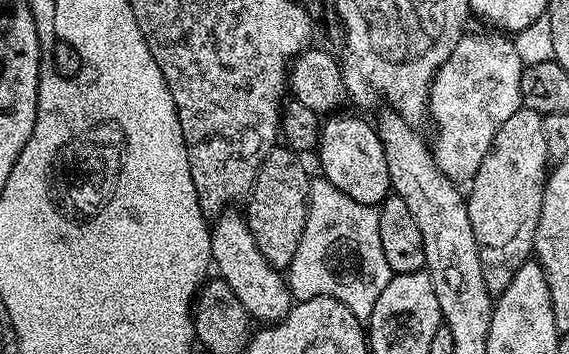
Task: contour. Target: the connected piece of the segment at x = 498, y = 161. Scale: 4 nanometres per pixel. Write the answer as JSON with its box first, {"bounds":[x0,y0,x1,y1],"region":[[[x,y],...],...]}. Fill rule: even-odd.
{"bounds":[467,107,547,298],"region":[[[521,107],[511,114],[511,118],[499,126],[467,188],[471,230],[475,230],[483,282],[494,298],[511,286],[511,278],[515,278],[518,270],[534,255],[533,243],[547,179],[547,145],[541,118],[530,108]]]}

